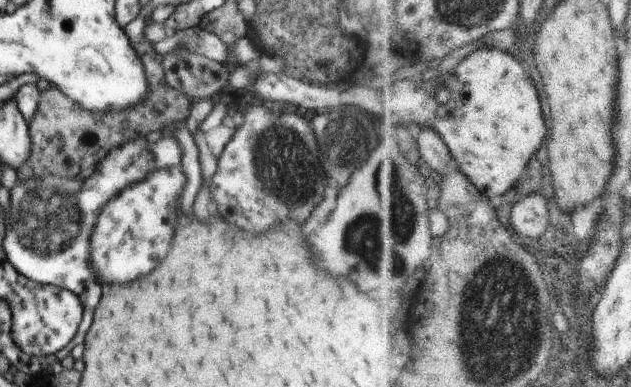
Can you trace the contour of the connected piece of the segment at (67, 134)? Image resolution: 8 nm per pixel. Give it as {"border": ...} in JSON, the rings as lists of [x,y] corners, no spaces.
{"border":[[[147,41],[133,43],[148,79],[148,94],[132,108],[121,110],[115,119],[105,119],[103,112],[92,112],[53,85],[40,91],[37,111],[28,123],[31,138],[30,156],[16,171],[19,181],[55,174],[62,178],[80,178],[95,171],[96,165],[113,149],[135,138],[145,138],[151,131],[164,128],[190,116],[191,99],[172,88],[166,80],[162,55]]]}

